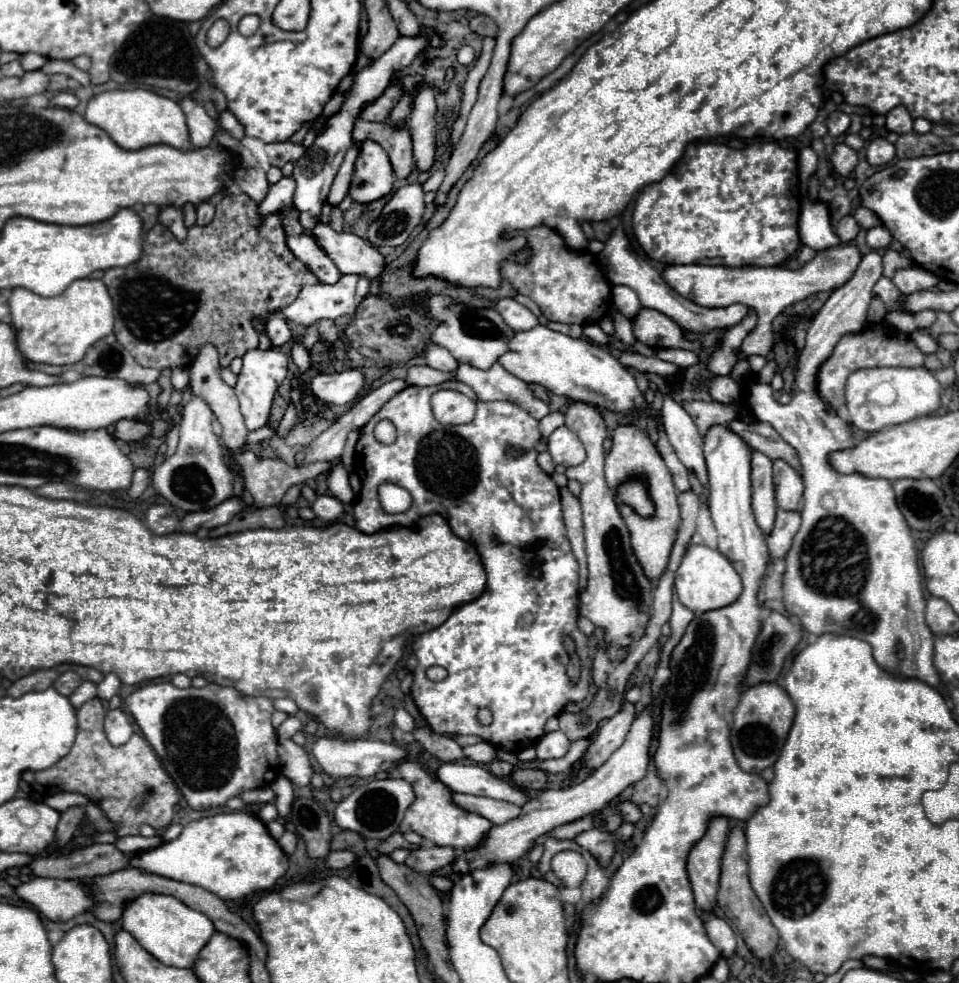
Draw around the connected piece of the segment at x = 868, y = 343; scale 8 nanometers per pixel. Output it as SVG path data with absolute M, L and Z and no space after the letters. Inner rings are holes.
M870 326L868 330L848 334L838 342L832 356L822 364L818 372L818 392L832 408L838 410L844 404L844 384L848 374L860 368L878 368L878 366L908 366L908 368L924 366L924 354L916 348L916 344L908 336L898 334L894 330L890 330L888 334L886 326Z

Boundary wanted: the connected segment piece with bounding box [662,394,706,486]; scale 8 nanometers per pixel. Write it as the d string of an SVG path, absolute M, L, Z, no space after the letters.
M664 394L662 422L666 428L668 440L674 446L680 462L688 470L694 470L698 474L700 482L706 486L706 464L704 464L704 454L702 454L702 436L700 436L696 424L692 422L690 414L670 394Z

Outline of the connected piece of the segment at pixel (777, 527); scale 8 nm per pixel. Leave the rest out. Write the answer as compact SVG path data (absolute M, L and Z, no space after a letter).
M778 510L776 522L770 534L766 534L766 544L770 550L770 564L778 558L784 558L792 546L792 538L800 528L800 512Z

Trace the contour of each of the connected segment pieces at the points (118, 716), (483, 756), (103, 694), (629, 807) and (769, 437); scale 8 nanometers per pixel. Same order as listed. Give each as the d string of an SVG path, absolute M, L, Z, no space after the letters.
M120 708L110 710L104 720L104 732L106 732L110 744L114 744L114 746L128 742L128 738L132 736L132 726L128 722L128 714L122 712Z
M480 742L480 744L474 744L474 746L466 746L464 748L464 756L474 760L474 762L480 762L480 764L488 764L496 758L496 748L488 742Z
M108 674L100 684L98 684L98 698L100 700L110 700L114 694L118 694L120 680L116 674Z
M618 802L616 806L622 810L622 814L624 814L624 822L632 822L632 824L636 824L636 822L642 820L642 812L640 812L640 808L638 808L634 802Z
M732 420L726 424L726 428L734 434L738 434L750 448L760 450L762 454L766 454L768 458L776 460L782 458L784 462L788 462L792 468L800 468L798 464L798 454L792 446L788 446L780 434L766 422L752 422L746 424L742 420Z

